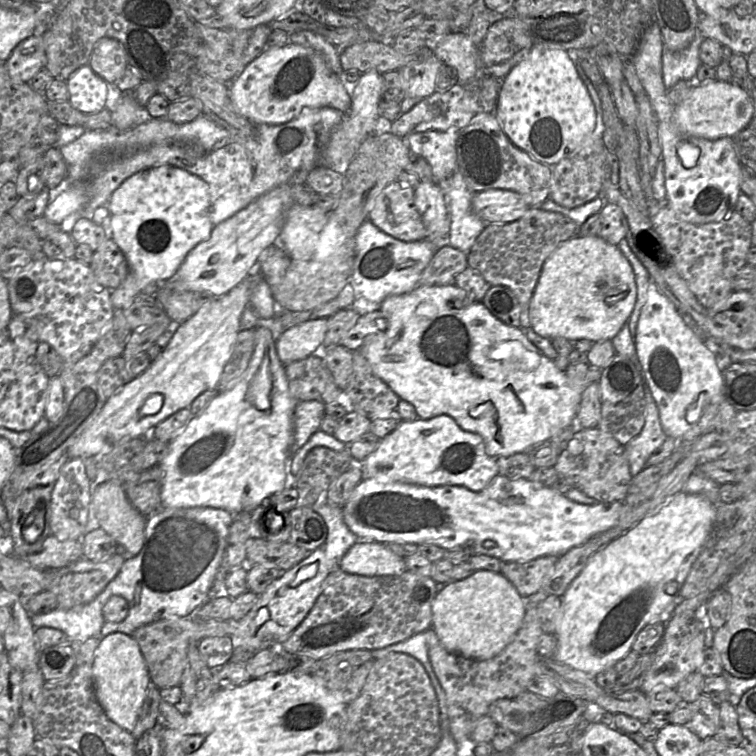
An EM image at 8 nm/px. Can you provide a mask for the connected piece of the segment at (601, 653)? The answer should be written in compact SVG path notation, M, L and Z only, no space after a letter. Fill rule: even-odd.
M680 491L628 532L595 553L563 595L554 659L594 678L624 658L632 650L640 631L659 620L666 607L679 596L710 533L715 511L716 506L703 495Z

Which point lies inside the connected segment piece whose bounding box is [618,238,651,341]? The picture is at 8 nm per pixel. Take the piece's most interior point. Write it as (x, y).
(642, 278)

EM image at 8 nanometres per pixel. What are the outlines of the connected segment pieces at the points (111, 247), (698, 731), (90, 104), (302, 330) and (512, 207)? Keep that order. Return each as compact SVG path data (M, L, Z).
M110 236L94 251L89 267L95 280L109 290L119 287L129 274L128 262Z
M705 694L691 703L692 719L684 725L702 741L713 738L720 726L719 706Z
M87 64L78 68L66 81L68 102L85 115L106 108L109 85Z
M315 318L283 332L276 340L276 350L280 361L287 365L319 353L326 330L327 318Z
M490 189L474 194L472 209L487 224L505 224L522 217L529 206L517 192Z

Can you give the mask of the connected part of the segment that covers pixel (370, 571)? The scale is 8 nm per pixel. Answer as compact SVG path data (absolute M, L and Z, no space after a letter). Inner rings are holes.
M357 541L341 557L338 567L344 572L362 576L396 576L407 570L404 558L378 541Z

